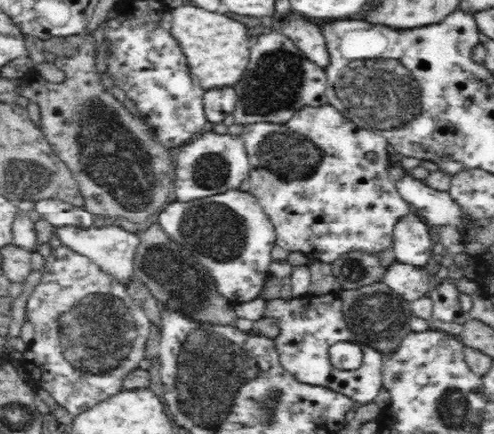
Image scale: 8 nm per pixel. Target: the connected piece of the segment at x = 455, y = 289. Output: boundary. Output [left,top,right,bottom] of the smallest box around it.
[427,277,470,335]

